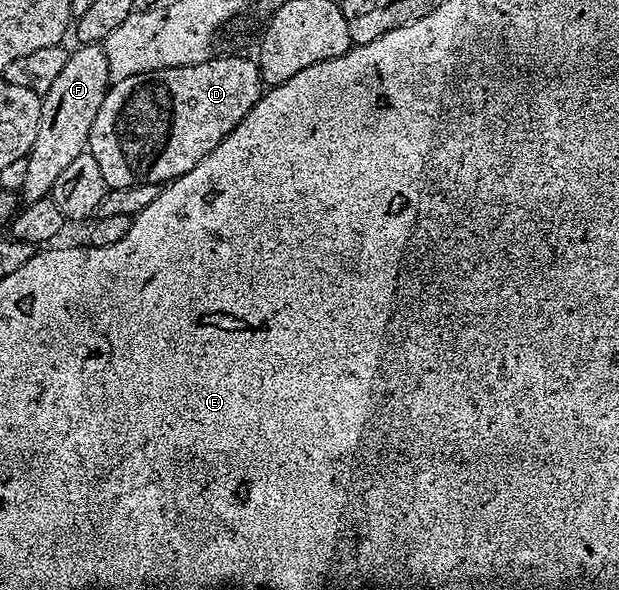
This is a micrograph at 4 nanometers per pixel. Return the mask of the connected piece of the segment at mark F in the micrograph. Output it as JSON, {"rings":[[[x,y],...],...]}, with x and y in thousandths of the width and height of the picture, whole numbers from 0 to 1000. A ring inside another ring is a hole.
{"rings":[[[128,75],[124,81],[126,85],[113,90],[110,107],[103,107],[97,129],[84,141],[84,147],[78,147],[78,154],[66,159],[65,215],[58,215],[58,242],[48,251],[42,271],[45,297],[39,297],[39,310],[32,322],[34,332],[42,332],[44,342],[82,332],[82,320],[90,310],[92,300],[108,288],[115,275],[121,275],[124,264],[141,258],[145,242],[145,217],[155,202],[155,188],[162,188],[162,175],[168,175],[171,154],[181,142],[174,120],[174,100],[163,75]]]}

